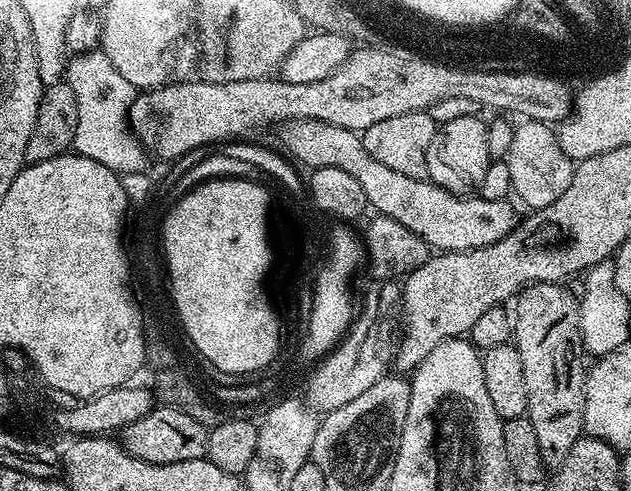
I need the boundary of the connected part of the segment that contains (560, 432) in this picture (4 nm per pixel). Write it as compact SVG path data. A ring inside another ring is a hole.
M562 282L531 283L513 303L513 342L521 353L521 369L525 369L526 416L537 432L537 445L547 469L560 467L569 457L569 449L585 434L583 414L589 367L583 364L580 300L563 287Z

